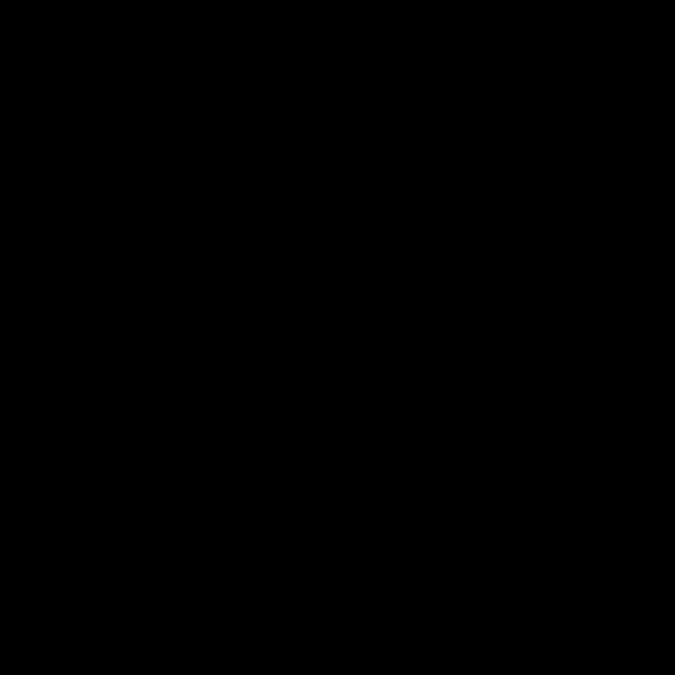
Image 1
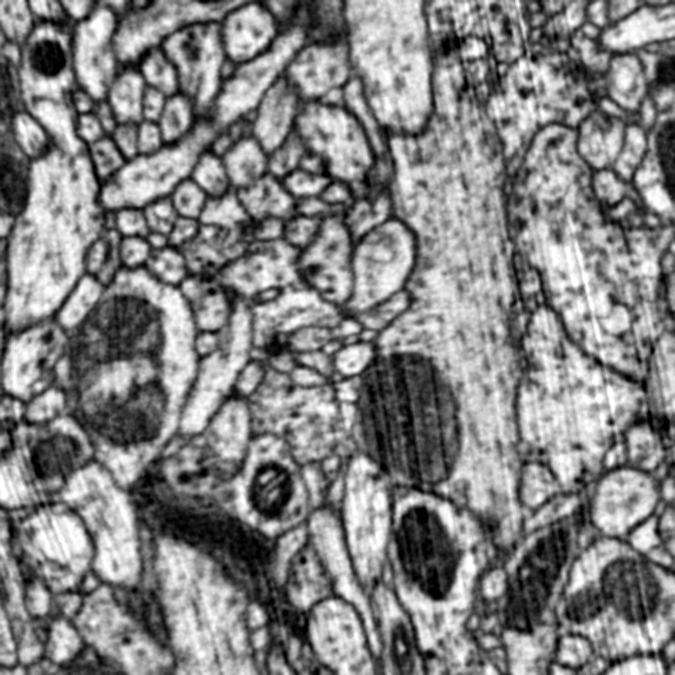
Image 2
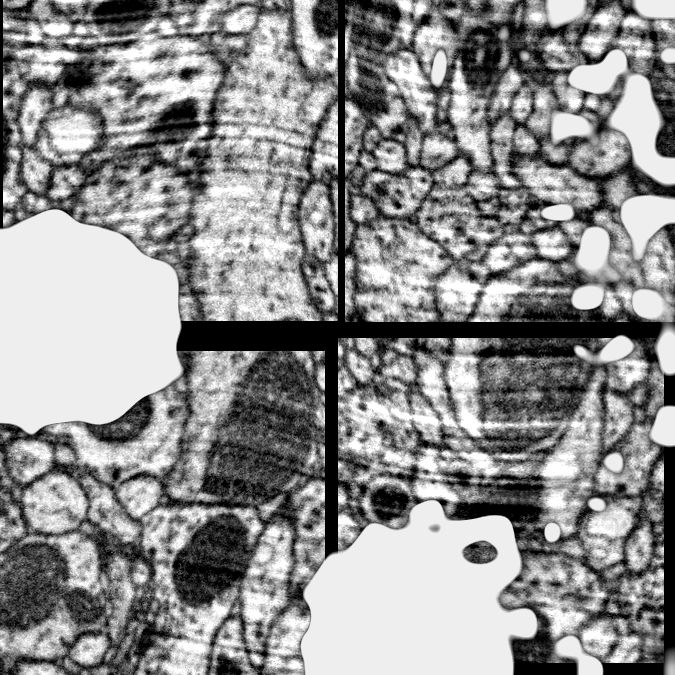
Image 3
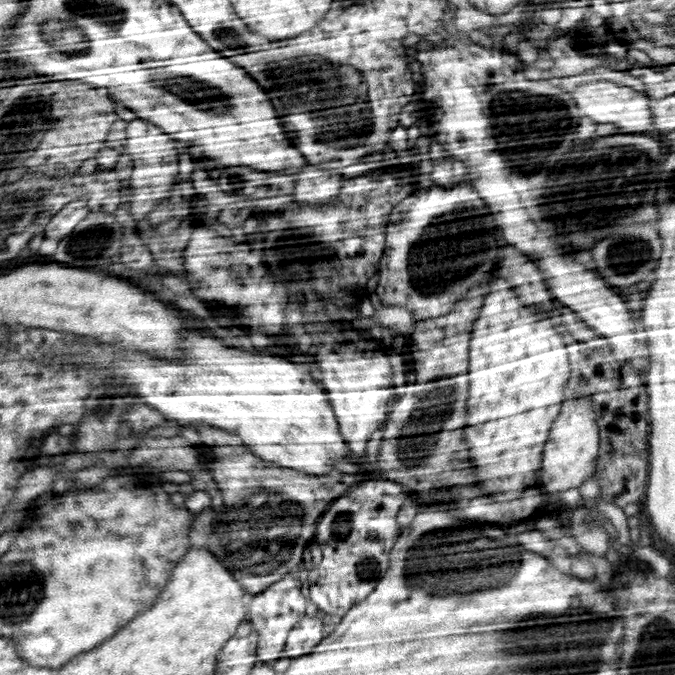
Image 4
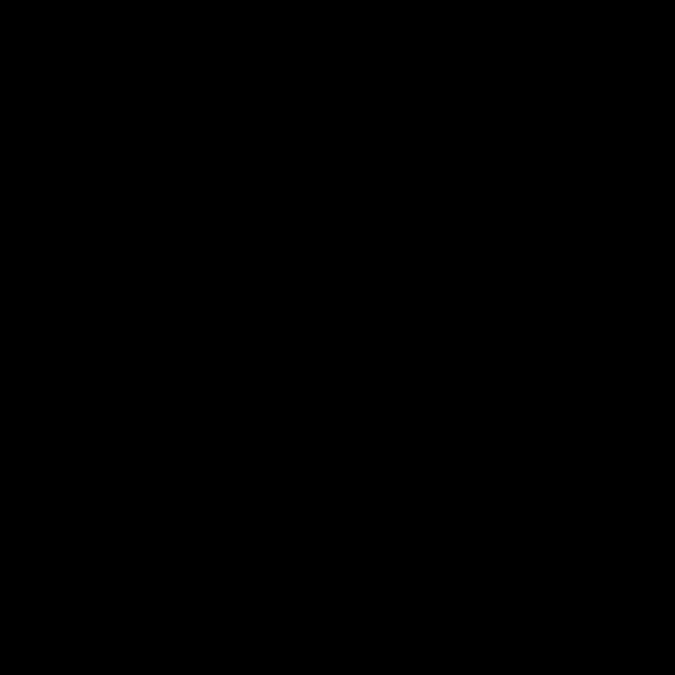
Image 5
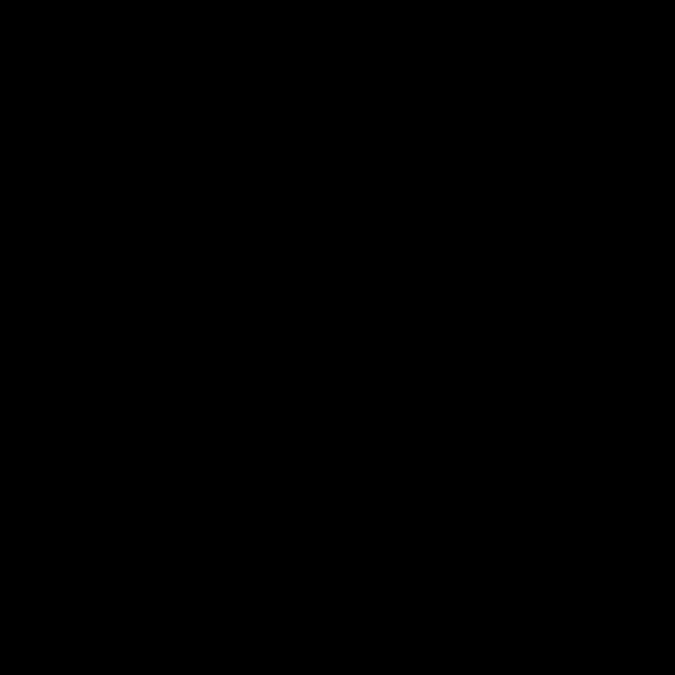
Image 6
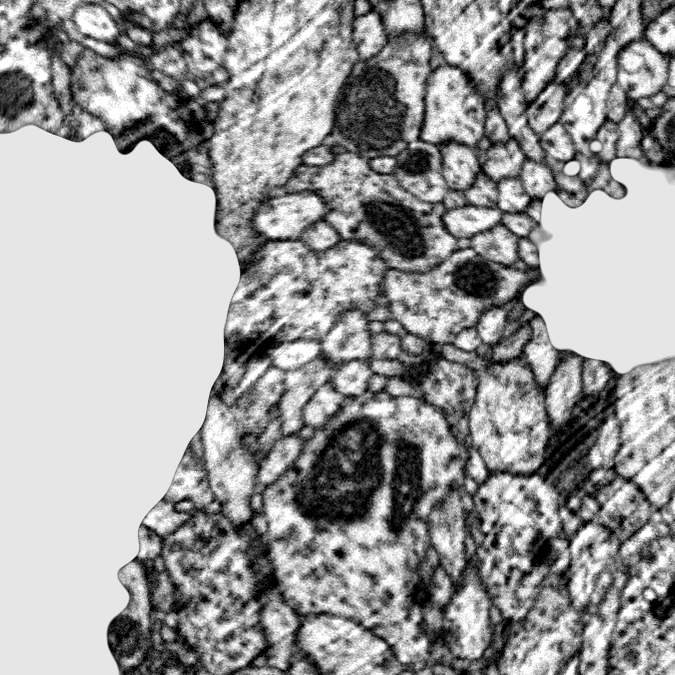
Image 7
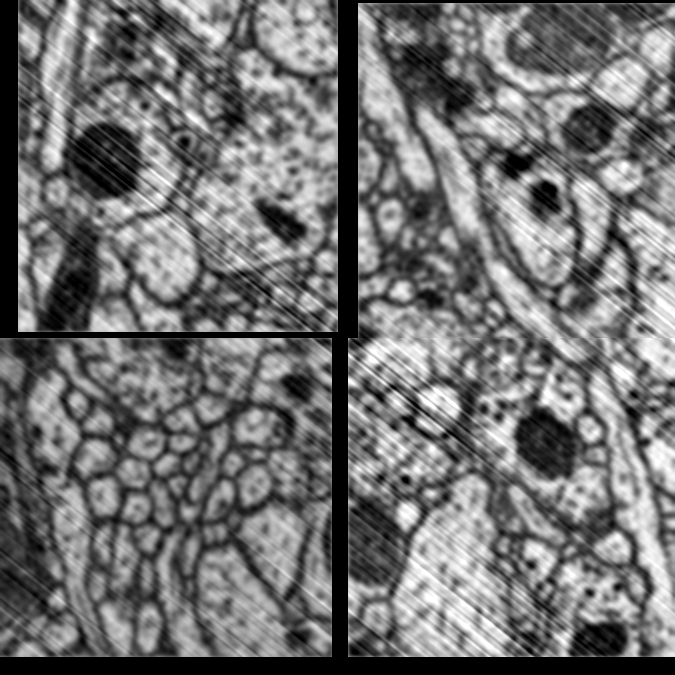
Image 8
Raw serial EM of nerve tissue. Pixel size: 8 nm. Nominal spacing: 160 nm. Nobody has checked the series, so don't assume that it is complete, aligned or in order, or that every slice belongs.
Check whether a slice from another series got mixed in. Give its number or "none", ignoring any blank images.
4

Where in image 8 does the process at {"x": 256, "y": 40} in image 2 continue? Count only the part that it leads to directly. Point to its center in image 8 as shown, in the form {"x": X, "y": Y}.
{"x": 274, "y": 534}

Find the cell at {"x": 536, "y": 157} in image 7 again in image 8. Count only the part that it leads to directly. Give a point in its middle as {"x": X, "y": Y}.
{"x": 164, "y": 508}

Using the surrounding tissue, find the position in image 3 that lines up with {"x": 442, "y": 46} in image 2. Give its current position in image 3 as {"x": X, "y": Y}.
{"x": 271, "y": 14}

